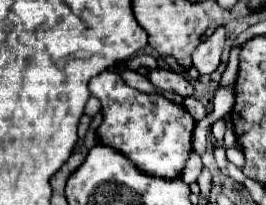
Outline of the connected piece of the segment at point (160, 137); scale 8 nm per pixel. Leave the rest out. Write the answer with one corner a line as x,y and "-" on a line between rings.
105,71
99,73
97,77
93,77
93,81
89,81
89,91
93,97
97,97
101,101
101,113
103,113
103,121
97,129
97,139
101,145
113,147
115,151
119,151
121,155
125,155
129,161
135,163
135,167
147,175
153,177
165,177
165,179
177,179
187,163
187,159
191,157
191,135
195,129
195,119
189,115
189,111
183,105
177,105
173,101
169,101
163,95
157,93
141,93
133,87
129,87
121,75
117,71

